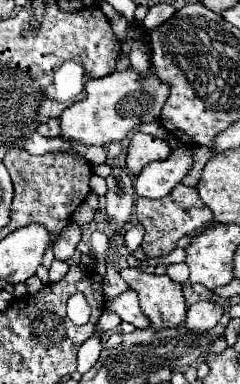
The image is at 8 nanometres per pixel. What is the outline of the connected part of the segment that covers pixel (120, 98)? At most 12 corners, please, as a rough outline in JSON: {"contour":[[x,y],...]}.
{"contour":[[149,71],[87,81],[61,133],[105,145],[159,121],[169,85]]}

